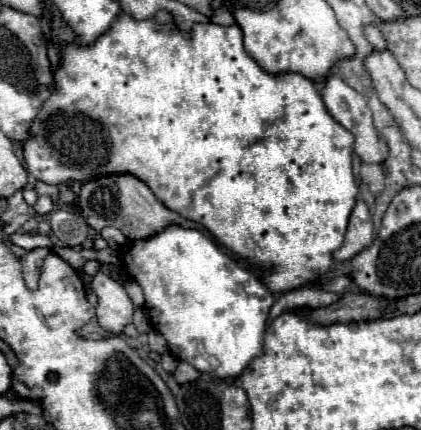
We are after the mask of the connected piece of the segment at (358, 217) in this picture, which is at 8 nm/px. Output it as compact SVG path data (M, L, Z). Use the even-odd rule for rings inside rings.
M358 200L350 220L348 220L348 230L346 230L346 238L342 248L338 248L334 252L334 260L336 262L344 262L344 260L352 260L358 252L362 252L364 248L368 248L372 244L372 218L368 212L368 206L364 204L364 200Z

